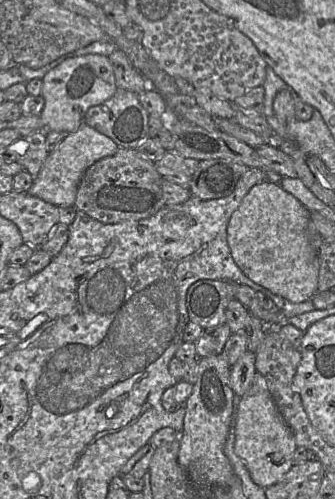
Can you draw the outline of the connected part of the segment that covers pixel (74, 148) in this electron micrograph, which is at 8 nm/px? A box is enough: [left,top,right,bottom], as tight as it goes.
[28,122,118,207]

